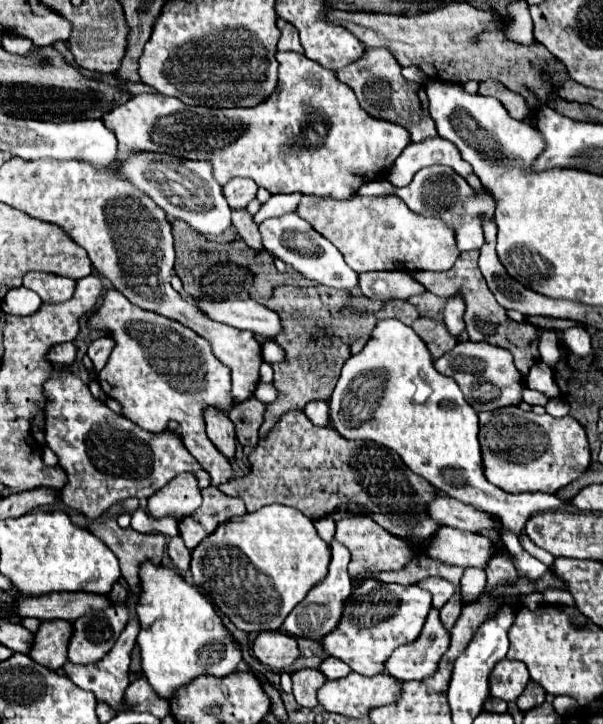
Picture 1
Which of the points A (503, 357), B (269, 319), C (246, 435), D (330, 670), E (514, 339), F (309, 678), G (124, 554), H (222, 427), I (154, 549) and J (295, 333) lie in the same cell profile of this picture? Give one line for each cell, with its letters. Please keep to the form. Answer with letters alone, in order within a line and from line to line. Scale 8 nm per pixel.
A
B
C
D
E
F
G I
H
J

